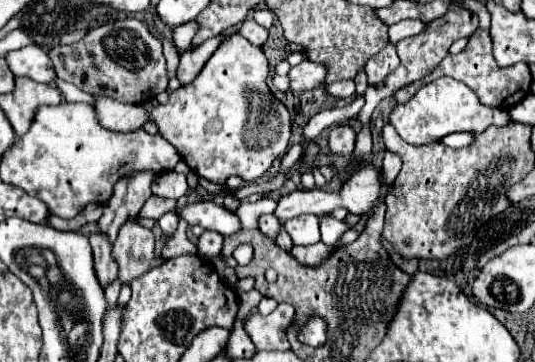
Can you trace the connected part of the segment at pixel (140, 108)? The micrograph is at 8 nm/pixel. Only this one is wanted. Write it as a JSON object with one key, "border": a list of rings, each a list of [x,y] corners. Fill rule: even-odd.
{"border":[[[234,32],[204,64],[194,82],[174,90],[166,104],[144,108],[144,104],[122,104],[96,96],[96,114],[102,126],[112,132],[134,132],[146,122],[156,124],[158,134],[180,152],[192,172],[214,184],[226,184],[230,176],[256,182],[288,150],[290,142],[290,114],[272,96],[266,84],[268,72],[264,52]]]}

